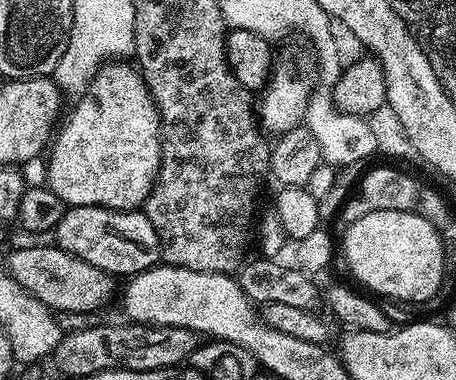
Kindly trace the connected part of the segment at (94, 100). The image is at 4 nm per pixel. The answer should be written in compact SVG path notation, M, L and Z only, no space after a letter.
M107 62L91 76L91 86L84 96L78 97L71 121L62 128L54 141L51 162L47 168L46 183L67 206L97 206L118 212L139 210L146 205L159 175L163 158L161 119L155 99L147 82L134 63Z

